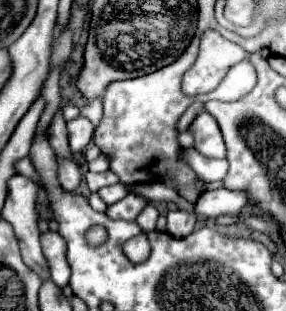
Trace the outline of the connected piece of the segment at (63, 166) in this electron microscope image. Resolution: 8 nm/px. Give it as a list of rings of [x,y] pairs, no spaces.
[[[58,161],[58,179],[66,191],[74,193],[82,179],[78,165],[74,161]]]

